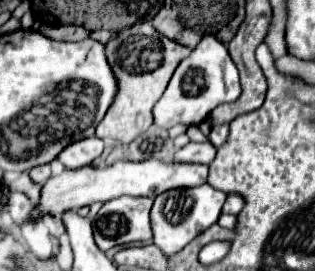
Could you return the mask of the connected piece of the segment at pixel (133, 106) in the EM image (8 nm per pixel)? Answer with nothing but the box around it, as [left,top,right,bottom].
[96,22,192,144]

